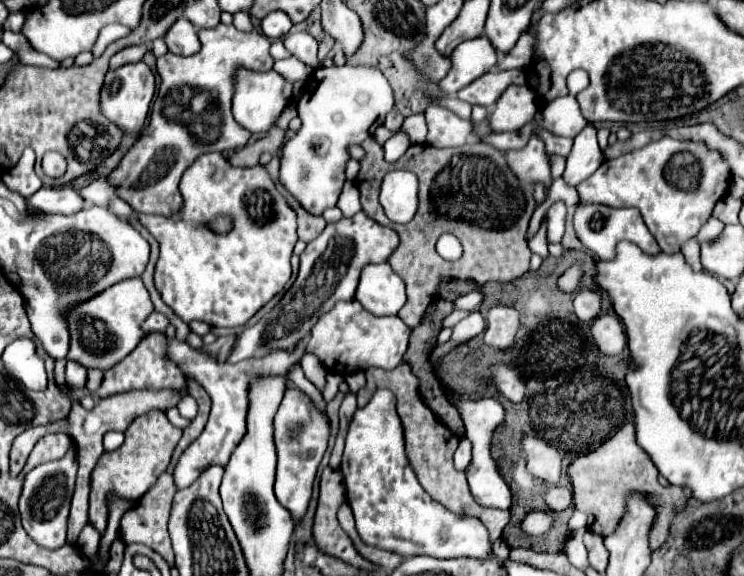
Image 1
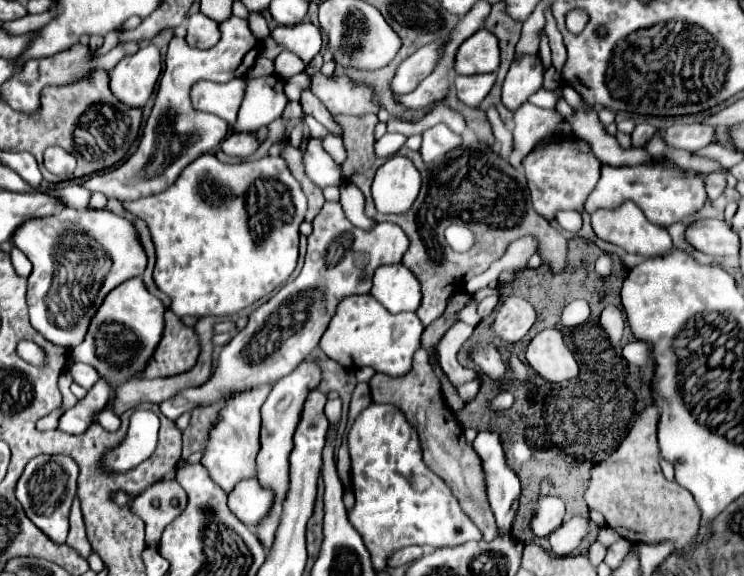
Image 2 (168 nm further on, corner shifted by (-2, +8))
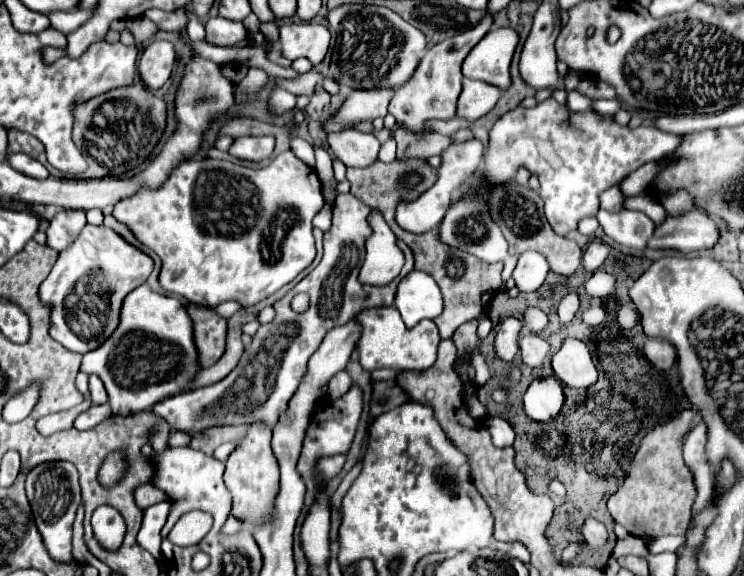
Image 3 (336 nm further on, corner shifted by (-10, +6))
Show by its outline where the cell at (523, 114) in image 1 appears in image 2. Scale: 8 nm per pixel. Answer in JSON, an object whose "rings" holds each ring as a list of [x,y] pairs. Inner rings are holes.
{"rings":[[[523,55],[515,59],[503,83],[503,105],[511,111],[519,109],[529,95],[541,89],[543,73],[545,67],[539,55]]]}

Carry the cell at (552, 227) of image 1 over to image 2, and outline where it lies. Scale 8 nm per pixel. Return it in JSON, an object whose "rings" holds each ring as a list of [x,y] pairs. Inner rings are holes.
{"rings":[[[563,211],[557,215],[557,223],[567,231],[577,233],[583,225],[583,219],[581,219],[581,213],[577,213],[577,211]]]}

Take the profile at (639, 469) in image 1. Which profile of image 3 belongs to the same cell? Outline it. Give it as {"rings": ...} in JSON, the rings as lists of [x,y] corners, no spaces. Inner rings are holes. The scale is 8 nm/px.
{"rings":[[[681,411],[665,423],[655,425],[641,441],[633,455],[631,469],[623,485],[607,501],[611,517],[631,535],[653,539],[659,535],[683,535],[691,523],[691,505],[695,501],[695,485],[683,463],[683,437],[689,431],[691,411]]]}

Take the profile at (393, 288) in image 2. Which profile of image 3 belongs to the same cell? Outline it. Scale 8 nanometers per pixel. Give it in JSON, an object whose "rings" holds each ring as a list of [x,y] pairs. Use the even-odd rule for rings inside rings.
{"rings":[[[411,271],[399,281],[393,305],[407,327],[415,327],[423,319],[435,319],[443,311],[439,285],[423,271]]]}

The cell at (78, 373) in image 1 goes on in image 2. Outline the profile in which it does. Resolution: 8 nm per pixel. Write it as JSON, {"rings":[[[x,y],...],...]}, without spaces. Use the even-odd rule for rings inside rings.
{"rings":[[[73,363],[71,377],[73,377],[75,383],[79,383],[85,389],[91,389],[97,383],[97,379],[99,379],[97,371],[91,365],[85,365],[85,363]]]}

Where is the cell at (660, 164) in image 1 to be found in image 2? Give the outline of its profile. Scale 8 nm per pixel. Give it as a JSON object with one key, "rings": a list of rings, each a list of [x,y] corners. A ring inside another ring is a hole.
{"rings":[[[655,159],[653,165],[637,165],[637,167],[603,165],[601,179],[585,201],[585,211],[593,213],[595,209],[617,209],[623,201],[633,201],[635,205],[639,205],[639,209],[643,209],[645,217],[659,227],[667,227],[681,221],[687,215],[695,215],[707,199],[701,177],[689,175],[679,167],[667,169],[665,165],[671,163]]]}

